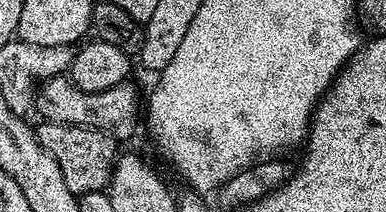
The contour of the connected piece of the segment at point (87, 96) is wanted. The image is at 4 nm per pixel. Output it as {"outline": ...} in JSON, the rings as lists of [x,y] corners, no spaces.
{"outline":[[[70,77],[49,78],[38,87],[33,99],[34,109],[39,109],[39,118],[44,122],[56,122],[66,126],[84,126],[90,130],[102,130],[116,139],[131,138],[141,122],[139,94],[131,84],[114,86],[105,92],[81,92],[71,83]]]}

